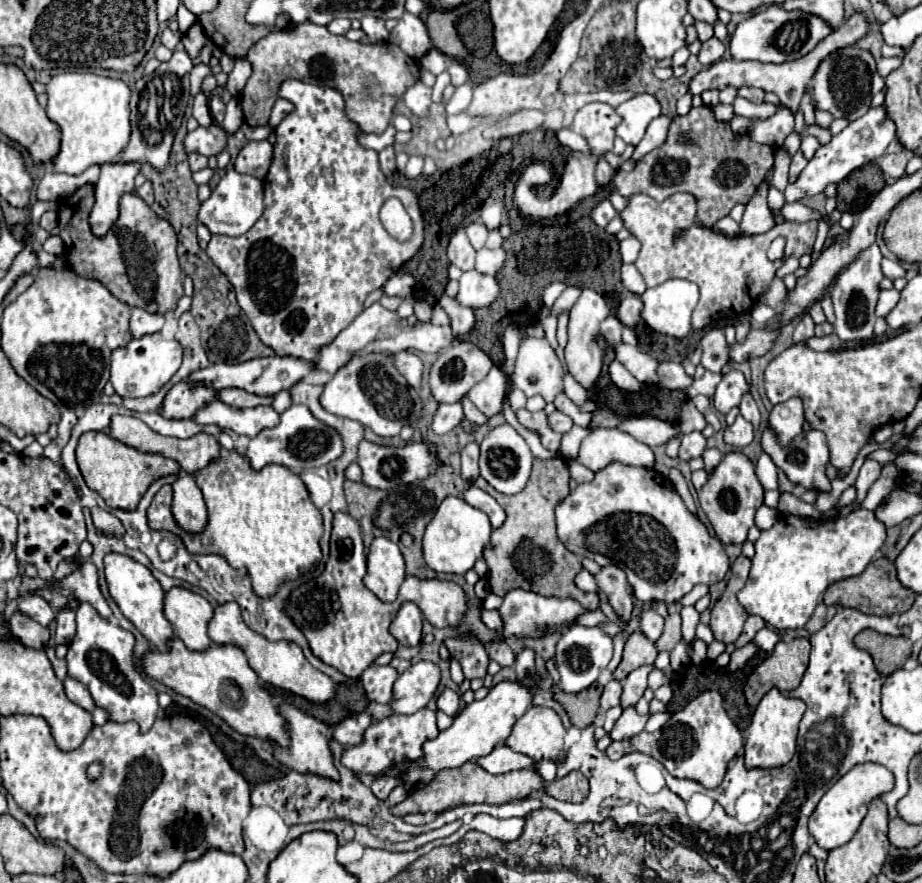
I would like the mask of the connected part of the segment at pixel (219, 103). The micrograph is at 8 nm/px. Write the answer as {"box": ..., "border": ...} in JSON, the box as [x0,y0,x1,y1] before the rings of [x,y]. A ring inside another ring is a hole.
{"box":[210,95,226,123],"border":[[[220,95],[210,97],[210,113],[212,113],[212,117],[214,117],[216,123],[222,123],[222,119],[224,119],[224,111],[226,111],[226,105],[224,105],[222,97],[220,97]]]}

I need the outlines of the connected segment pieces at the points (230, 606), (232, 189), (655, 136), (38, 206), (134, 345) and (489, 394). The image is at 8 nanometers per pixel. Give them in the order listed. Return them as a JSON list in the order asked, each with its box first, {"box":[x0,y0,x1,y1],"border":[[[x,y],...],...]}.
[{"box":[208,603,336,703],"border":[[[224,603],[224,605],[218,605],[214,609],[214,617],[208,623],[208,635],[216,645],[236,645],[236,647],[240,647],[246,653],[250,667],[268,685],[274,685],[274,687],[284,689],[284,691],[292,691],[292,693],[296,693],[296,695],[300,695],[300,697],[304,697],[312,703],[326,703],[326,701],[334,699],[334,695],[336,695],[334,681],[328,675],[324,675],[322,671],[318,671],[304,657],[302,649],[296,643],[290,643],[290,641],[272,643],[272,641],[264,639],[260,633],[248,629],[246,623],[242,621],[240,607],[236,603]]]},{"box":[198,169,264,237],"border":[[[228,169],[226,175],[216,185],[216,189],[212,191],[212,195],[200,205],[198,223],[206,225],[210,233],[238,237],[238,235],[244,235],[260,219],[262,211],[264,211],[262,181],[252,175],[242,175],[234,169]]]},{"box":[632,115,670,161],"border":[[[660,115],[660,117],[652,119],[652,121],[650,121],[650,125],[648,125],[648,129],[646,129],[644,139],[636,145],[632,159],[634,159],[634,161],[638,161],[638,159],[642,159],[646,153],[650,153],[650,151],[654,151],[656,147],[660,147],[660,145],[664,143],[664,139],[666,139],[668,125],[670,125],[670,119],[668,119],[668,117],[664,117],[664,115]]]},{"box":[30,201,58,225],"border":[[[36,201],[36,203],[32,205],[32,217],[30,217],[30,221],[32,221],[34,225],[38,225],[40,215],[42,215],[44,211],[56,211],[56,209],[58,209],[58,203],[56,203],[56,201]]]},{"box":[112,333,182,399],"border":[[[160,333],[146,335],[140,339],[132,339],[126,347],[116,349],[112,353],[112,385],[122,399],[128,397],[148,397],[160,391],[162,385],[170,381],[170,377],[178,371],[182,363],[182,347],[176,339],[164,339]]]},{"box":[468,367,506,417],"border":[[[492,367],[490,373],[480,383],[476,383],[468,393],[470,401],[486,417],[492,417],[498,411],[502,411],[504,395],[506,395],[506,377],[504,377],[500,367]]]}]

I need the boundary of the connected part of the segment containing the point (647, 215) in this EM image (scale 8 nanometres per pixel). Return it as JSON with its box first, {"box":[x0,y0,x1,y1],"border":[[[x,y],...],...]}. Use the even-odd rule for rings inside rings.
{"box":[618,193,818,331],"border":[[[676,193],[664,201],[654,201],[646,195],[630,195],[626,209],[618,215],[624,227],[642,243],[634,265],[642,273],[648,287],[656,287],[674,277],[694,281],[700,287],[700,301],[692,313],[694,331],[704,331],[714,321],[734,317],[734,303],[748,303],[750,309],[752,303],[768,291],[776,271],[782,267],[782,259],[770,261],[766,257],[766,251],[776,237],[786,239],[784,257],[802,257],[812,253],[818,233],[818,221],[812,219],[806,223],[784,221],[762,235],[728,237],[698,223],[696,199],[688,193]]]}

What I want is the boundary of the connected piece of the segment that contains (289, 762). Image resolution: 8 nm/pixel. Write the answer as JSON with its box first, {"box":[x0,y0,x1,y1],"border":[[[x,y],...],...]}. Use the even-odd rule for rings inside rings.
{"box":[274,705,340,781],"border":[[[288,705],[288,707],[282,707],[282,715],[288,723],[288,731],[290,731],[290,747],[288,749],[280,749],[276,745],[274,747],[274,757],[284,763],[286,767],[298,771],[298,773],[312,773],[312,775],[320,775],[320,777],[326,777],[326,779],[332,779],[336,781],[340,775],[338,775],[338,769],[334,767],[334,759],[332,759],[332,749],[330,749],[330,735],[328,735],[328,727],[322,723],[322,721],[316,721],[314,717],[302,713],[300,709]]]}

